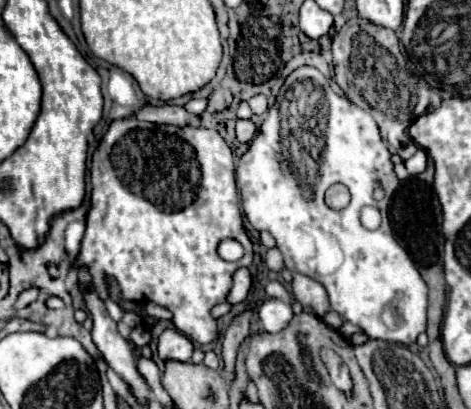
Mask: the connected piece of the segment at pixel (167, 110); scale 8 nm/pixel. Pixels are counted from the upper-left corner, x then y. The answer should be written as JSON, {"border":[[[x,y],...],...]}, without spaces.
{"border":[[[143,105],[135,111],[135,117],[139,121],[151,121],[151,123],[167,123],[167,125],[201,125],[199,117],[191,117],[183,107],[177,105]]]}

